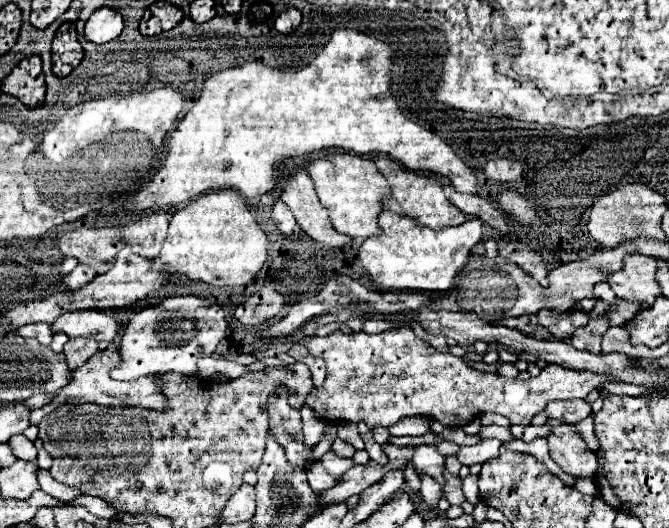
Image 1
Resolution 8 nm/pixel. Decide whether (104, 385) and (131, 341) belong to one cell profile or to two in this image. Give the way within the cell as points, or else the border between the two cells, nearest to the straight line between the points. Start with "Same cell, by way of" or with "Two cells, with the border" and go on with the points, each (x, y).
Two cells, with the border (117, 351), (120, 355), (121, 362), (111, 371), (111, 377), (114, 380), (132, 381), (140, 379), (141, 377), (156, 377)

